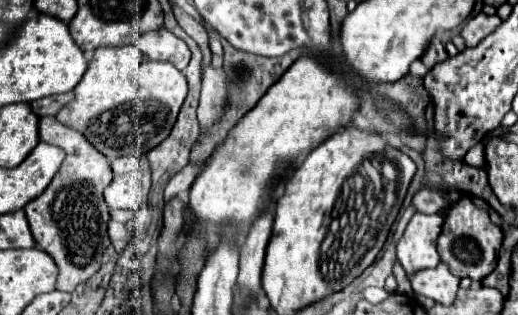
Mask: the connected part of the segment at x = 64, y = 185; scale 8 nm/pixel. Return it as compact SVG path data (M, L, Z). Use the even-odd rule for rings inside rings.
M40 117L40 139L62 147L66 151L66 159L46 191L30 201L24 211L38 247L50 253L60 269L56 289L70 293L100 269L102 253L110 245L106 233L108 207L102 191L112 181L112 169L108 159L98 153L82 133L62 125L56 117Z

